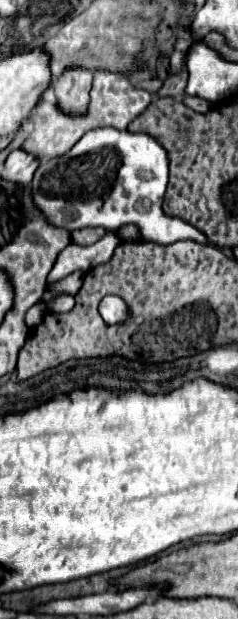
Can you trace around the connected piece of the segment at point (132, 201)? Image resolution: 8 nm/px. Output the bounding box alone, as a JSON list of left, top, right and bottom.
[32,128,208,284]

